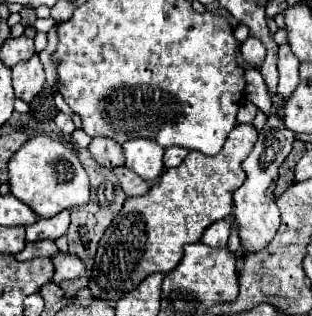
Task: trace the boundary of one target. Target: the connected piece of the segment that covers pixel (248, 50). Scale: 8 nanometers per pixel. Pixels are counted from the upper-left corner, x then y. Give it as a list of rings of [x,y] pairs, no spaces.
[[[248,37],[248,39],[242,43],[240,53],[242,53],[244,61],[248,61],[248,63],[252,63],[252,65],[256,65],[256,67],[260,67],[262,61],[264,61],[264,57],[266,57],[266,49],[264,49],[262,41],[256,39],[256,37]]]

